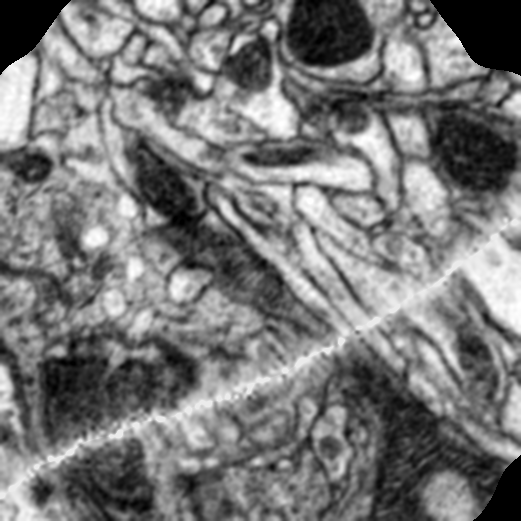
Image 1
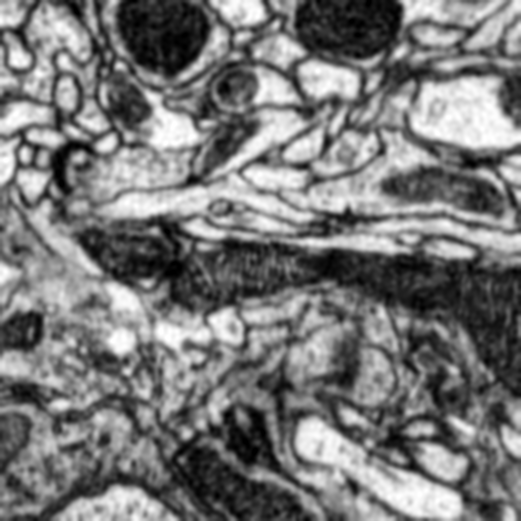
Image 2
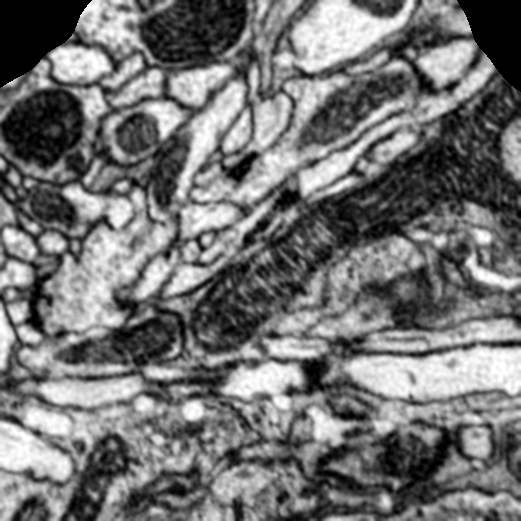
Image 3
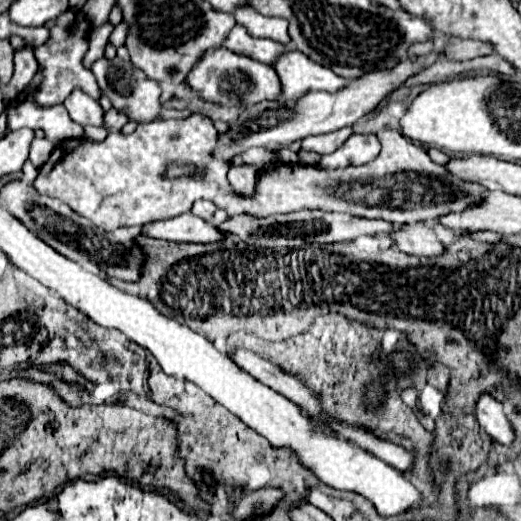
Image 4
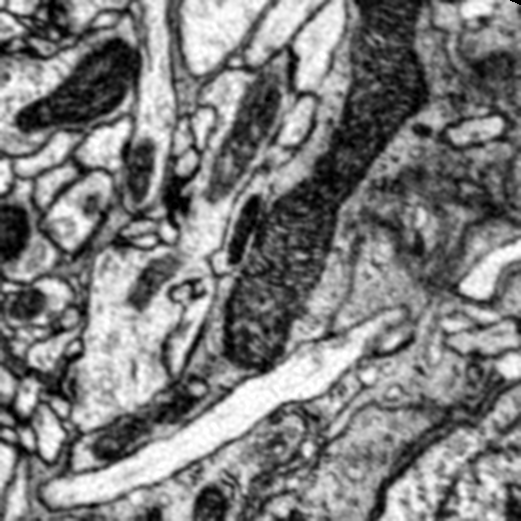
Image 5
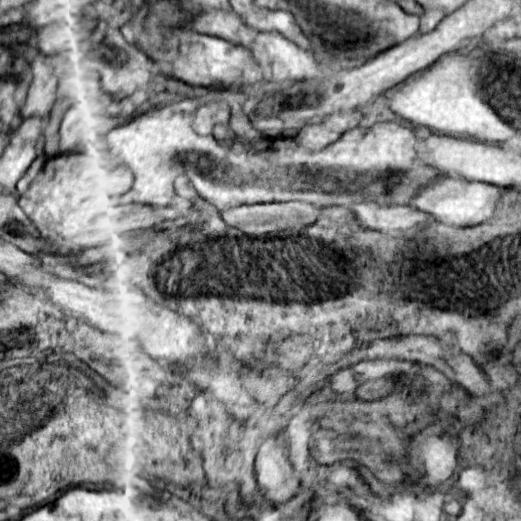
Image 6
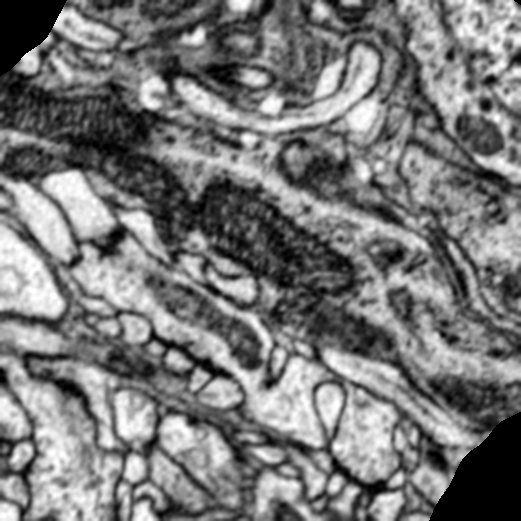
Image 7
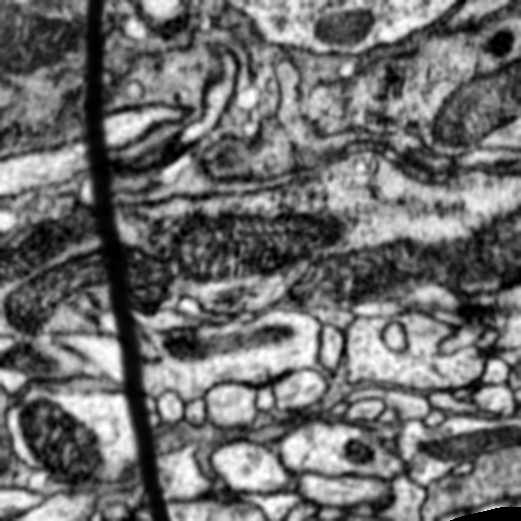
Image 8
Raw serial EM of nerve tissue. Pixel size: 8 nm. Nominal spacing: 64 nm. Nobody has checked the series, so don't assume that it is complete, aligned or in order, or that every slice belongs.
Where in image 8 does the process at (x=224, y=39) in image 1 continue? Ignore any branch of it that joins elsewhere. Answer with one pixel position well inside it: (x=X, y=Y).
(x=367, y=408)

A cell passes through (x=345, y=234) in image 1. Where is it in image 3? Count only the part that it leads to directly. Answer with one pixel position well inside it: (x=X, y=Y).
(x=214, y=192)

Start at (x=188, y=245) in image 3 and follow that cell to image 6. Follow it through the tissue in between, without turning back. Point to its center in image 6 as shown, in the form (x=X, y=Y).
(x=184, y=188)

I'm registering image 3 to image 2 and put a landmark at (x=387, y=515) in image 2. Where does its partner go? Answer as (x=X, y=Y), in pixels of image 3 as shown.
(x=511, y=393)

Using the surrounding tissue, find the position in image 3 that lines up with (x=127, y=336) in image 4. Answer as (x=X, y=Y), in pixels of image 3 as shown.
(x=199, y=401)

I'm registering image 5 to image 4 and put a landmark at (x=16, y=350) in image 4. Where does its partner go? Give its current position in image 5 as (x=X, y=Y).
(x=230, y=519)

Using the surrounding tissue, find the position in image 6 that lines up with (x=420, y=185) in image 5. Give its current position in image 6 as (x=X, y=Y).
(x=406, y=357)

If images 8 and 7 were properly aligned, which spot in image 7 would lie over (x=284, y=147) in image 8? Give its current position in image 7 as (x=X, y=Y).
(x=354, y=186)

